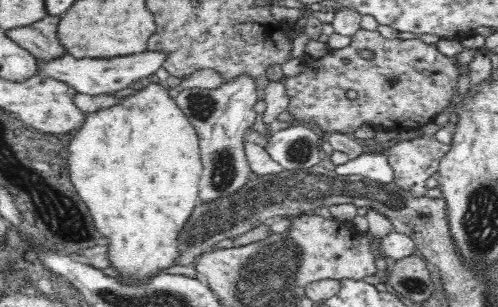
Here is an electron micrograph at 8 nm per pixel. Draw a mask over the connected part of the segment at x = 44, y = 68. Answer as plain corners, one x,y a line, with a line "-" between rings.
145,50
143,53
133,55
113,56
113,57
83,57
77,59
70,53
65,52
55,59
37,59
37,74
47,76
51,79
59,80
69,84
79,93
89,95
101,95
101,93
111,93
119,89
131,87
131,83
145,79
153,75
163,62
169,57
170,52
161,50

